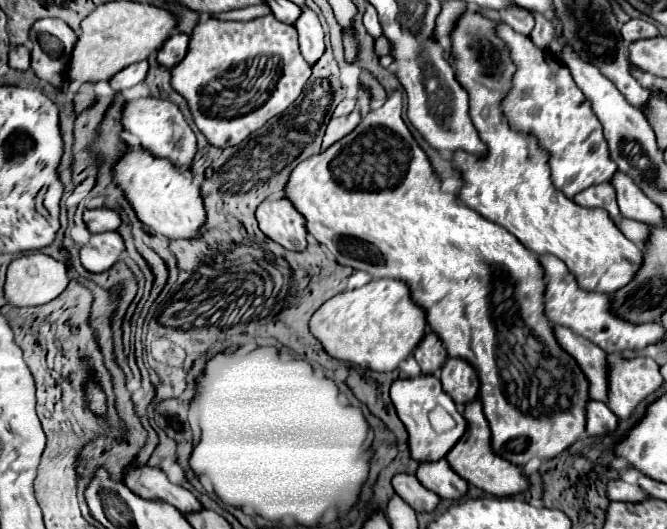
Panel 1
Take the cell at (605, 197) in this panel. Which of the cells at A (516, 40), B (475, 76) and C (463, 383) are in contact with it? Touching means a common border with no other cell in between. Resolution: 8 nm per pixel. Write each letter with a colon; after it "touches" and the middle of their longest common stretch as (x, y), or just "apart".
A: touches (591, 186)
B: touches (593, 207)
C: apart

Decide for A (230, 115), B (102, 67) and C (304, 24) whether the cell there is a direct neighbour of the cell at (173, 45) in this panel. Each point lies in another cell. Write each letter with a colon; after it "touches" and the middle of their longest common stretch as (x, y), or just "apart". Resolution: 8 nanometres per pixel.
A: touches (185, 55)
B: touches (166, 39)
C: apart

